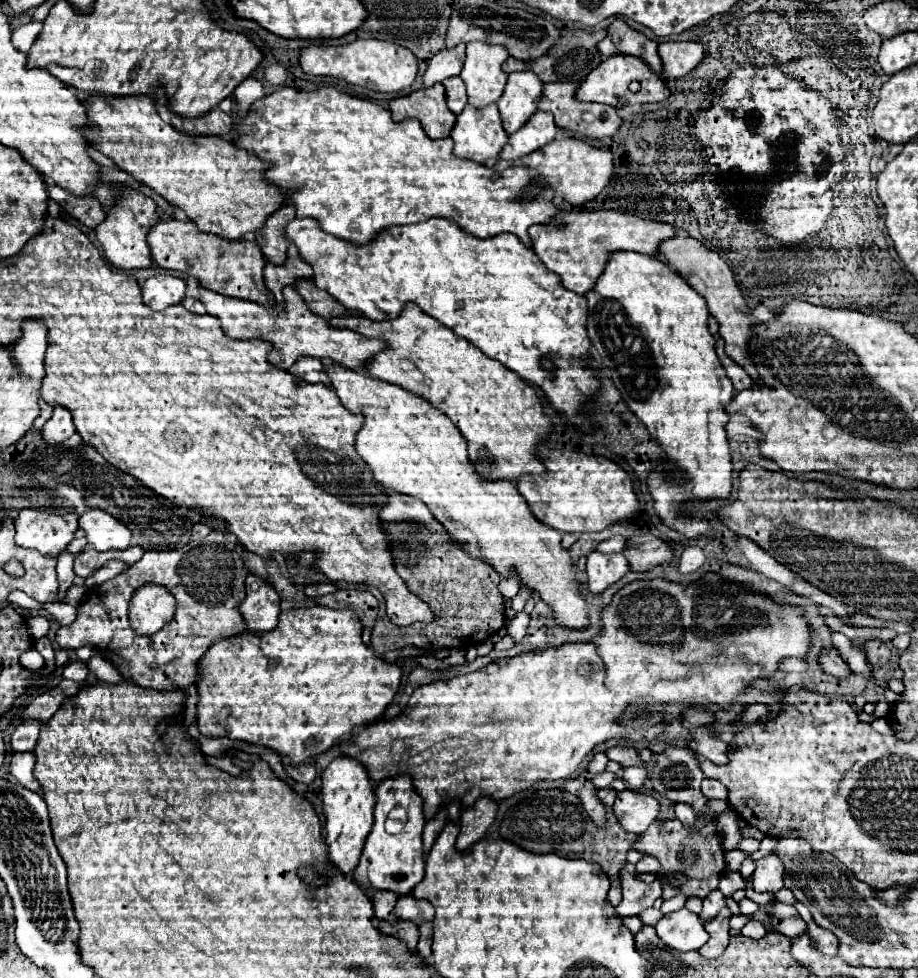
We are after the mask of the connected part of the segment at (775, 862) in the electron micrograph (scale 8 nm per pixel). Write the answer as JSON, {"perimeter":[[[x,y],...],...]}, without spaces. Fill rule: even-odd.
{"perimeter":[[[772,853],[760,861],[756,861],[756,871],[752,875],[754,891],[758,893],[776,893],[784,887],[784,867],[782,861]]]}

